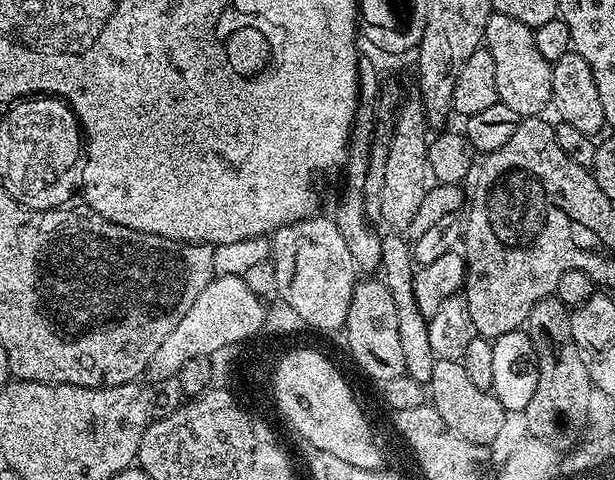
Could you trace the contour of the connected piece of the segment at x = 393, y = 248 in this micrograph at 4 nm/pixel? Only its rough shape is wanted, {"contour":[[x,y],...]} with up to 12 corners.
{"contour":[[400,233],[381,240],[379,274],[395,300],[405,374],[427,384],[435,357],[415,304],[415,263]]}

